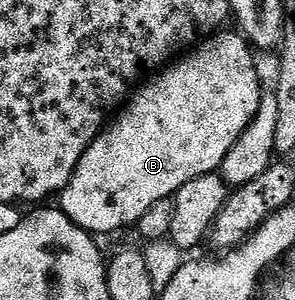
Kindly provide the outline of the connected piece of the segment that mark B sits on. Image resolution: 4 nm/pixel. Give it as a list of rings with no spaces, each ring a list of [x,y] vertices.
[[[226,31],[203,40],[197,48],[151,75],[129,97],[113,123],[90,144],[76,166],[74,177],[60,193],[60,207],[76,226],[99,234],[118,232],[129,224],[137,225],[148,210],[161,200],[171,199],[185,184],[192,182],[192,178],[208,176],[221,169],[226,155],[263,111],[262,80],[254,65],[255,49],[241,32]]]

